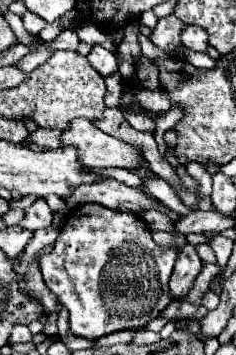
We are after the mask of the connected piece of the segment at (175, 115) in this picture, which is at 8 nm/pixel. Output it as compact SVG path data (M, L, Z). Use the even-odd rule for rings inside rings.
M179 107L172 108L157 117L151 116L156 124L154 137L157 145L160 146L160 152L162 152L162 154L166 152L166 148L164 148L164 132L169 130L169 128L174 128L175 125L181 120L182 116L183 113Z

